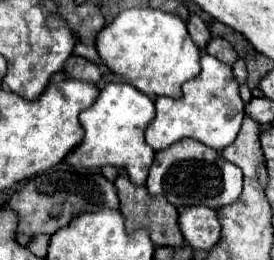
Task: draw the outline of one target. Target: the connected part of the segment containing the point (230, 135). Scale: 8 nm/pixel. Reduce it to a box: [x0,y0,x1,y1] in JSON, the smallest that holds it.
[146,54,244,150]

